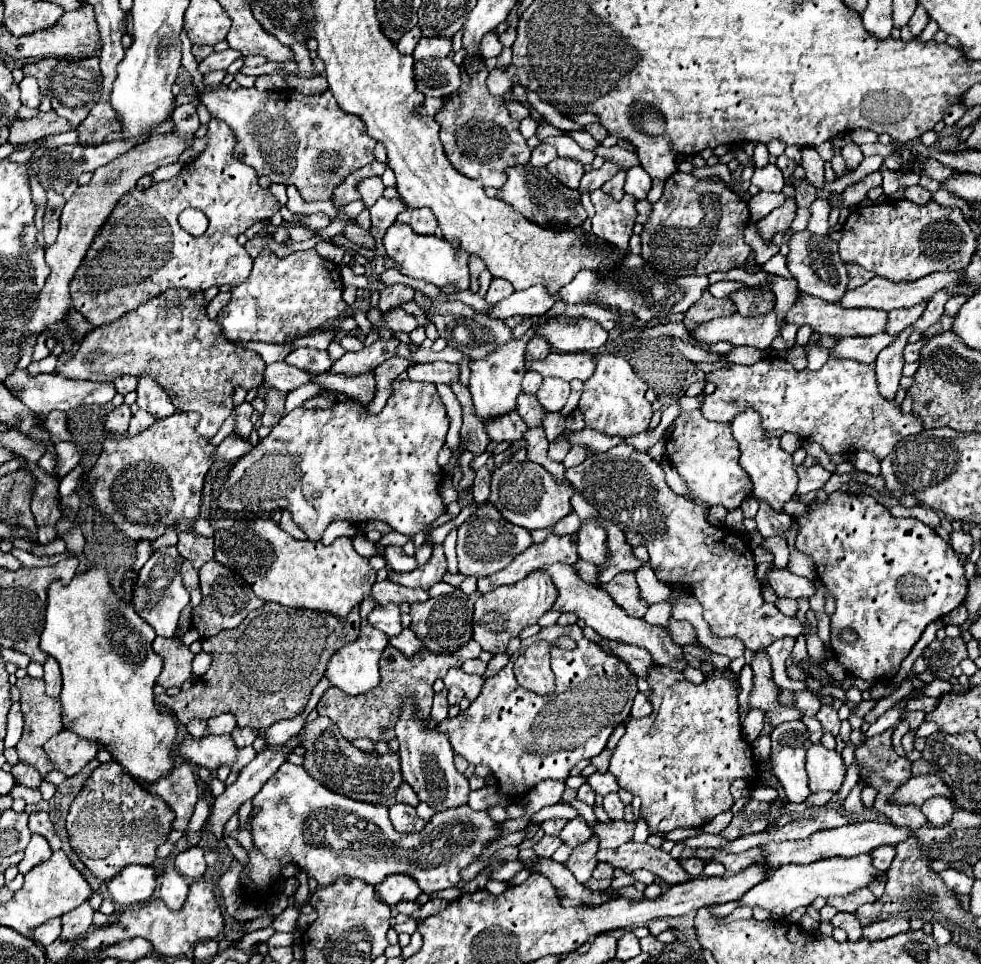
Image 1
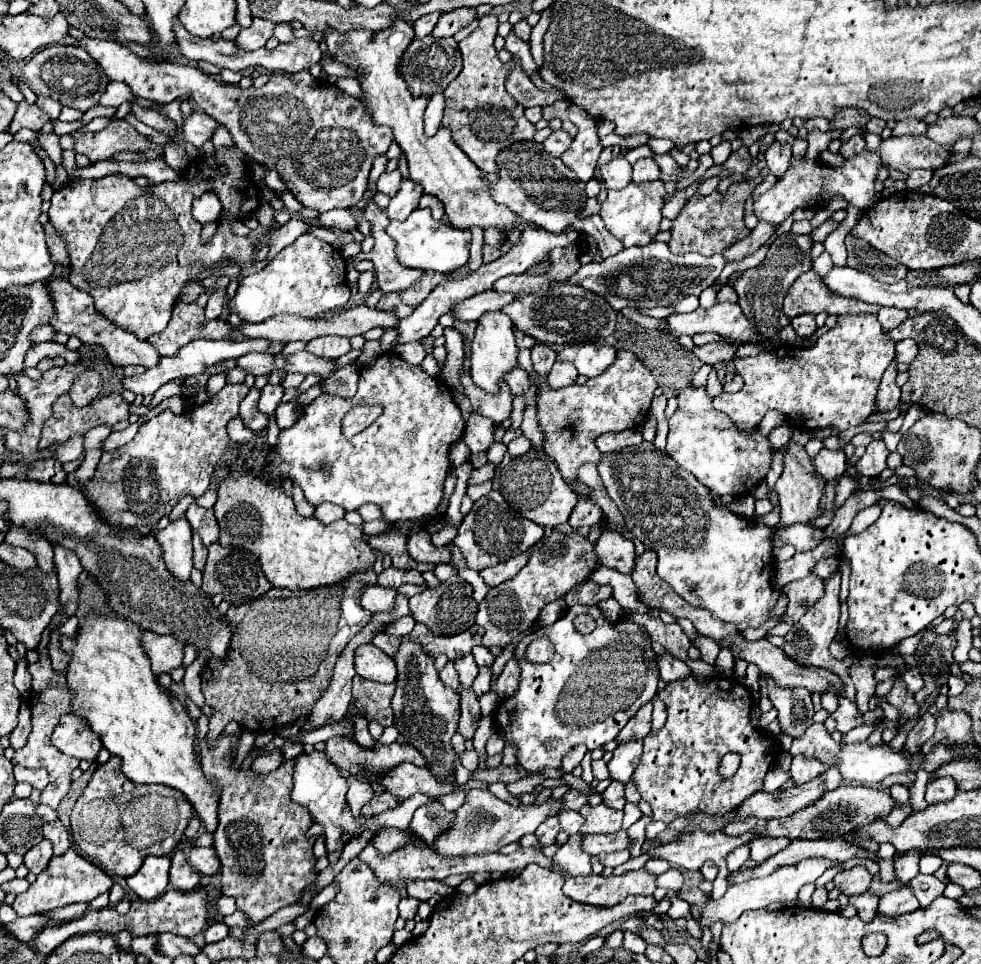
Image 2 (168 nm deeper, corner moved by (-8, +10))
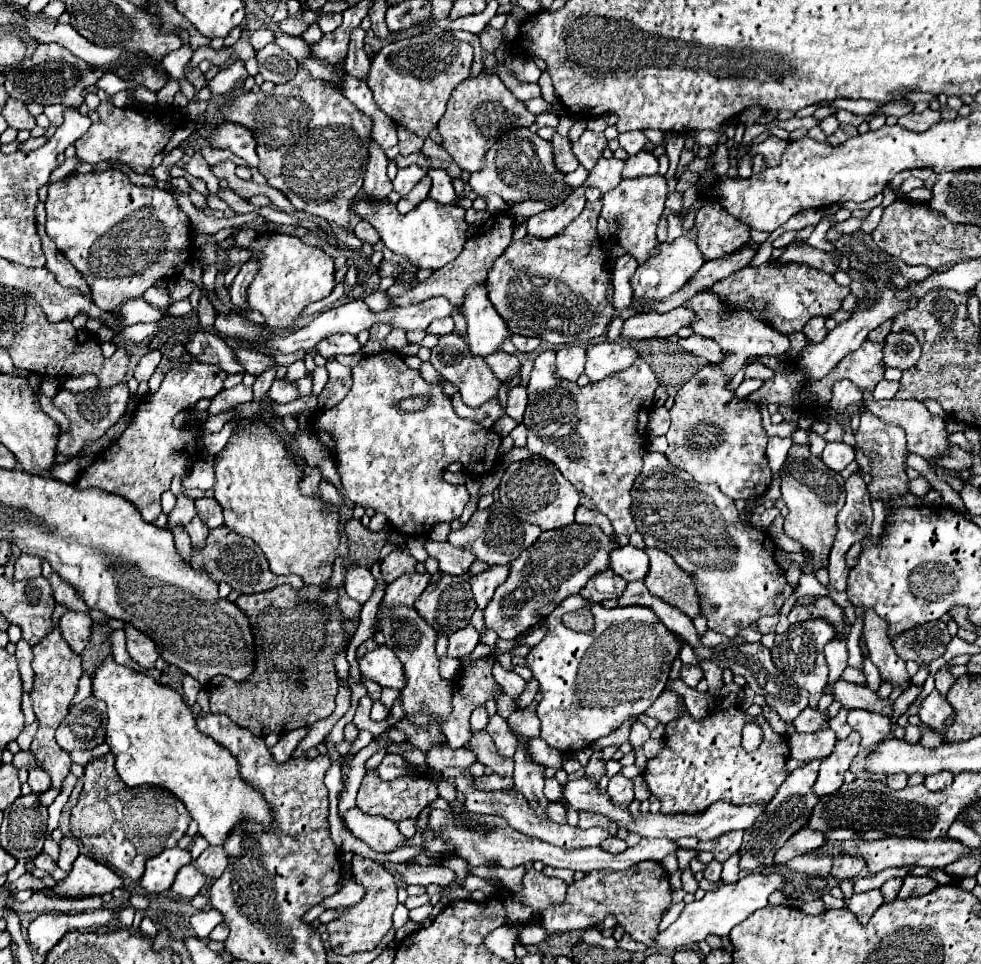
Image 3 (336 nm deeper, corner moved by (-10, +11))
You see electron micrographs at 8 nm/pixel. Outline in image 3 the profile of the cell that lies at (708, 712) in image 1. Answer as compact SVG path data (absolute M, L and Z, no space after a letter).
M730 706L728 710L714 710L714 716L706 716L704 720L694 720L688 712L684 712L678 720L666 724L666 746L654 758L648 760L644 770L644 780L650 792L660 800L662 814L700 814L710 804L722 798L724 802L742 806L742 804L764 804L774 796L774 792L782 786L790 770L786 768L786 760L790 756L788 738L776 734L770 724L758 716L758 724L764 730L764 740L756 752L744 752L742 742L742 726L754 718L746 716L738 706Z

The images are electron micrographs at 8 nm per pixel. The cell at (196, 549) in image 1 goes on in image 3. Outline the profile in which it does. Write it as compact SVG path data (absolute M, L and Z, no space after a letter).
M198 498L196 500L196 510L198 510L198 516L202 518L202 522L208 528L218 528L218 526L224 524L222 506L214 498Z

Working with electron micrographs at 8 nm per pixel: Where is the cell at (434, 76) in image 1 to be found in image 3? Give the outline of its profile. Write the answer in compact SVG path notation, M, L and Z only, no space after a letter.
M420 34L410 40L386 44L378 56L372 58L370 78L366 84L374 92L374 100L382 112L386 112L398 126L424 138L422 152L441 161L450 162L452 157L429 138L430 130L438 126L446 110L450 92L468 78L474 62L472 46L456 40L450 34Z

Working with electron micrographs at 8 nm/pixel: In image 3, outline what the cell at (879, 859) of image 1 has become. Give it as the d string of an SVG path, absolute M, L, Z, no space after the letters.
M902 878L886 880L886 882L880 886L880 892L882 892L882 896L884 896L884 902L892 902L892 900L898 896L900 886L902 886Z

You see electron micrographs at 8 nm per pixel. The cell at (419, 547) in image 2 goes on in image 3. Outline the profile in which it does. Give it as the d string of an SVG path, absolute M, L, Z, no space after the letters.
M428 538L424 548L432 558L438 560L438 570L450 576L466 576L472 562L476 560L470 550L456 548L450 542L434 542Z

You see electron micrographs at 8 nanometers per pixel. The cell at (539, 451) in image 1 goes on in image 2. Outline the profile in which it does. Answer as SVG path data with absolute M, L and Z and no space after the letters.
M526 405L524 409L524 421L522 421L522 435L528 437L532 441L532 447L538 451L544 451L544 431L540 429L538 417L536 417L536 407L534 405Z

